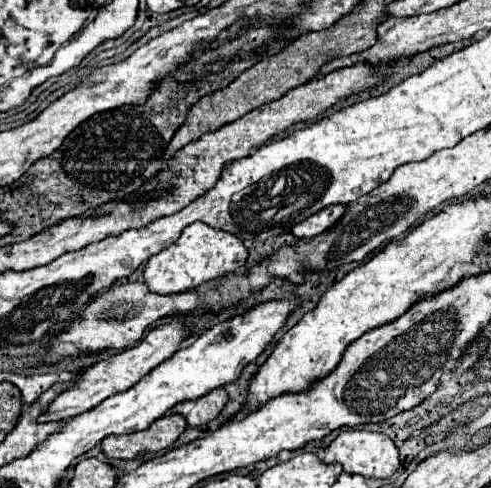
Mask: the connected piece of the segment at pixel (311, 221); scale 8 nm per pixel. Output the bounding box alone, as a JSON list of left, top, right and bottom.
[291,205,345,239]

